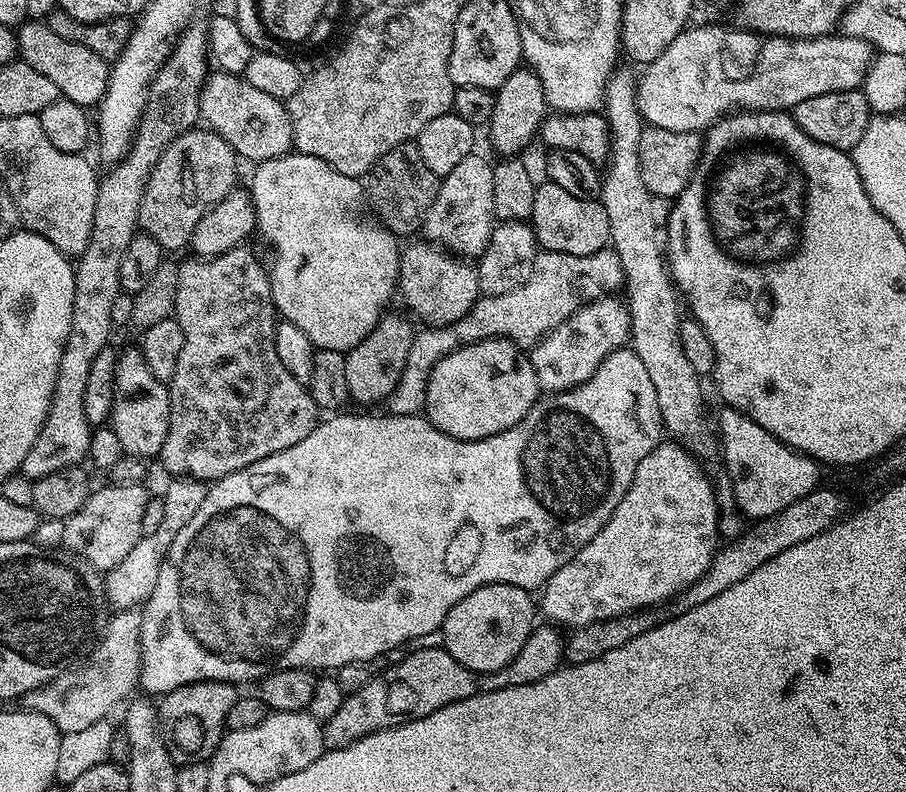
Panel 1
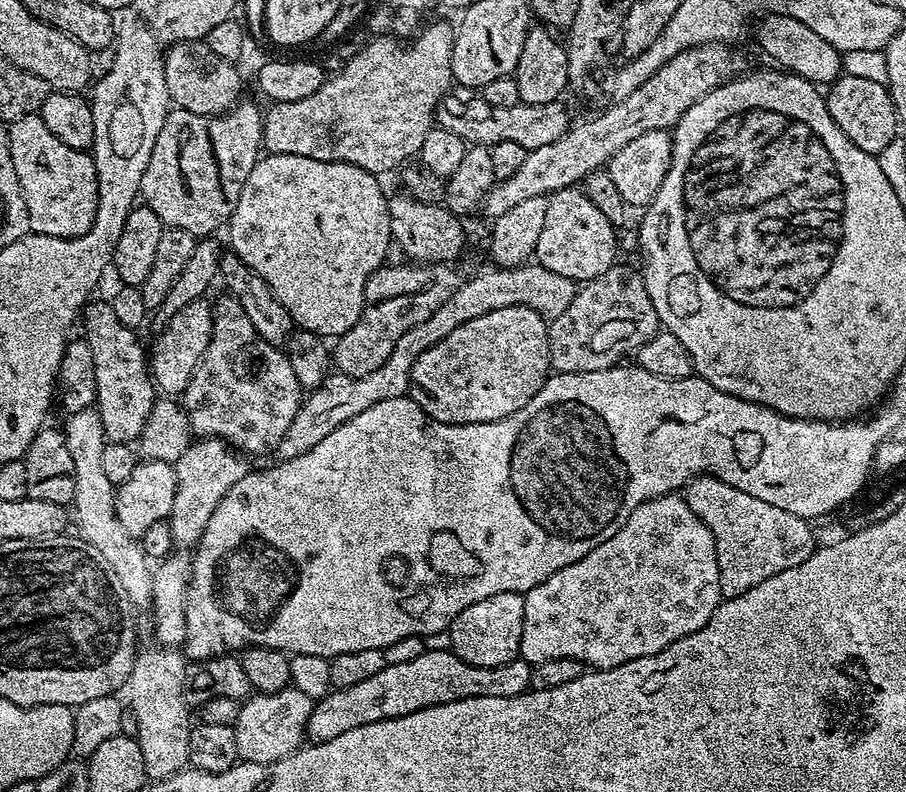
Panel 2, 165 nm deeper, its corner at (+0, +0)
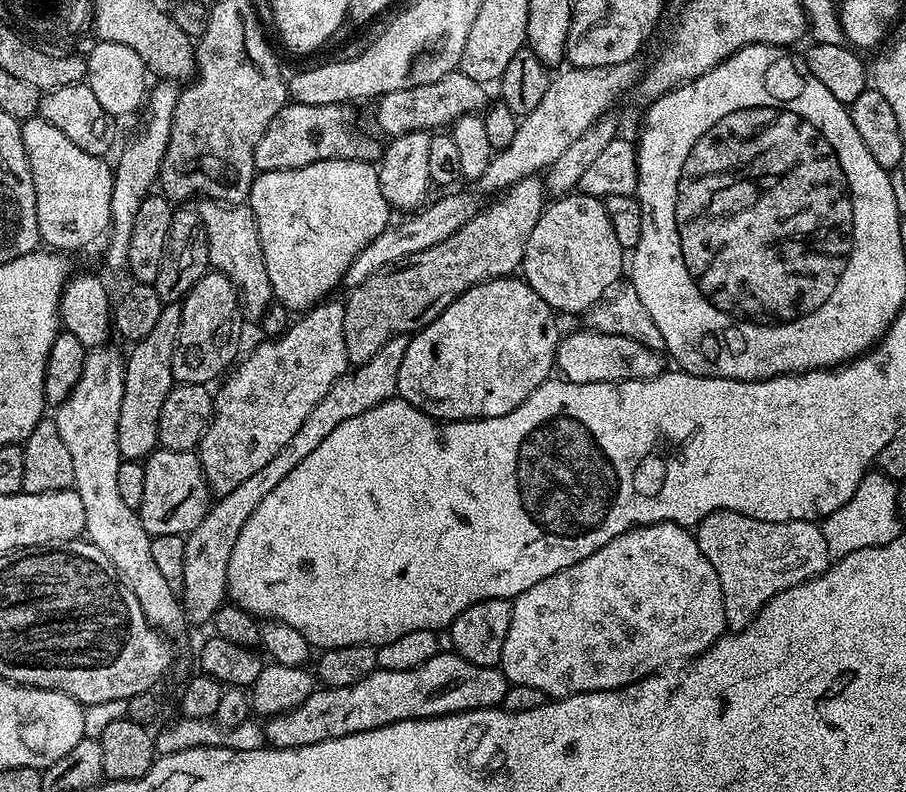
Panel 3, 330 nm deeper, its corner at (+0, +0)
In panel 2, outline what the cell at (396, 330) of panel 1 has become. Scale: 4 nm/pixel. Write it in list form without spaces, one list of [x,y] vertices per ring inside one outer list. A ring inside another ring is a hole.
[[[403,263],[382,266],[366,282],[364,313],[346,334],[338,337],[336,348],[334,344],[330,352],[331,363],[339,375],[362,378],[362,374],[378,370],[378,366],[390,358],[390,350],[394,350],[398,338],[402,338],[406,330],[418,326],[418,322],[426,322],[462,283],[462,276],[452,269],[455,267],[451,263]]]

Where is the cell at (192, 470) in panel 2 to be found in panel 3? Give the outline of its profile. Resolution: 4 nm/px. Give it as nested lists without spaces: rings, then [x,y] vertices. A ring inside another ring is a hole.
[[[325,299],[316,307],[309,308],[297,320],[300,320],[297,324],[296,321],[289,323],[283,334],[265,339],[265,344],[258,345],[244,361],[241,359],[230,374],[223,377],[224,385],[221,386],[220,393],[215,393],[212,420],[198,445],[204,477],[213,497],[230,494],[230,490],[242,486],[246,478],[258,474],[258,470],[262,470],[262,466],[266,466],[266,462],[270,462],[270,458],[274,458],[274,454],[278,454],[278,450],[282,450],[286,442],[298,434],[302,422],[310,418],[310,410],[314,410],[314,406],[326,398],[330,386],[334,386],[337,378],[349,371],[344,337],[344,306],[339,299]]]

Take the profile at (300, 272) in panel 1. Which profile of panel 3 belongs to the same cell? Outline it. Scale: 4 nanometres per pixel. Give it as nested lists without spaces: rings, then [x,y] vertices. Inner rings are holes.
[[[323,160],[298,170],[259,173],[252,182],[246,204],[258,222],[258,238],[262,238],[272,295],[292,314],[303,314],[331,297],[335,293],[332,291],[343,285],[346,270],[350,270],[354,258],[390,224],[390,209],[386,198],[382,198],[378,171],[367,160]]]

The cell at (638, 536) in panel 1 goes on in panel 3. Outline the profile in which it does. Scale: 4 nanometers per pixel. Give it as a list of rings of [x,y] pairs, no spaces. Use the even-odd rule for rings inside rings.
[[[665,520],[618,534],[582,562],[542,578],[511,605],[510,634],[506,634],[498,667],[509,685],[534,686],[548,698],[624,688],[644,676],[696,659],[726,632],[722,586],[714,566],[698,550],[689,529]]]

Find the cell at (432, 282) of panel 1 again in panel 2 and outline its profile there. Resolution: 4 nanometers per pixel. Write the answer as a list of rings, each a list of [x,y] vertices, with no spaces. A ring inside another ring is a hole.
[[[407,194],[392,196],[388,202],[390,230],[393,241],[405,252],[409,261],[418,264],[447,264],[456,262],[464,248],[464,228],[461,217],[456,216],[443,203],[427,204]]]

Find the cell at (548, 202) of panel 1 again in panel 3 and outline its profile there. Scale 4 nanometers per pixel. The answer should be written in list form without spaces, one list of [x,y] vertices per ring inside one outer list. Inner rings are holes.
[[[569,194],[556,199],[545,207],[544,212],[538,218],[538,222],[534,222],[534,231],[530,234],[530,239],[526,242],[526,254],[524,255],[524,262],[522,265],[523,279],[527,280],[528,285],[533,288],[538,294],[538,298],[542,298],[550,307],[557,313],[563,312],[580,312],[580,314],[587,314],[594,305],[596,305],[603,296],[608,295],[613,288],[621,283],[622,275],[626,272],[626,249],[618,242],[617,236],[614,235],[614,226],[610,226],[610,218],[604,209],[603,199],[595,196],[586,196],[583,194]]]

